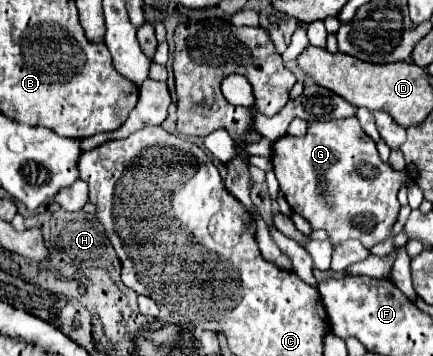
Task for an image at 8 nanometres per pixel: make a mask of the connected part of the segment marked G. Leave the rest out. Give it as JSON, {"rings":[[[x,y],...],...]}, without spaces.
{"rings":[[[357,117],[325,123],[313,121],[303,137],[283,135],[273,143],[271,163],[279,181],[279,189],[293,213],[299,213],[303,219],[307,219],[313,229],[327,231],[333,245],[339,245],[347,239],[357,239],[365,249],[373,249],[391,235],[401,207],[397,193],[401,187],[409,185],[409,177],[405,171],[397,171],[389,163],[381,161],[375,141],[361,129]]]}

